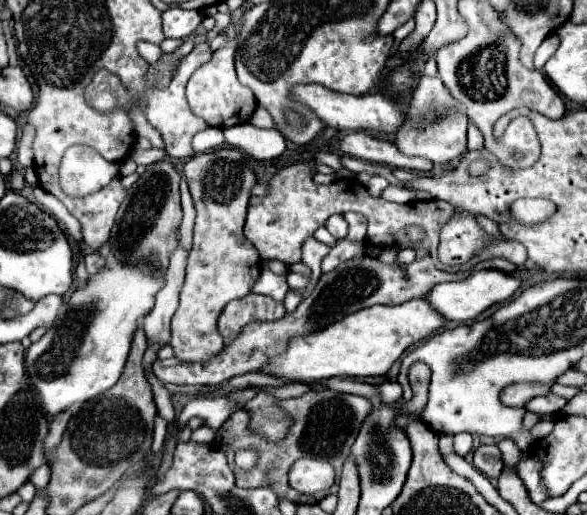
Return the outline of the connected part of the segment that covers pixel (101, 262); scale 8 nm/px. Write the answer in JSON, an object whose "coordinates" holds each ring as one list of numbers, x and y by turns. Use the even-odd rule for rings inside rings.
{"coordinates":[[97,252,87,254,87,256,85,256,85,266,87,266,87,272,89,272,91,276,95,276,95,274,105,266,105,258,99,256]]}

